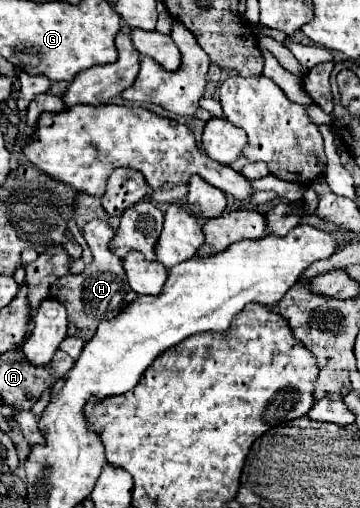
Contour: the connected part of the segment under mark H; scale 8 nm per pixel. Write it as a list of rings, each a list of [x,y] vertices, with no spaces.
[[[89,221],[83,227],[83,237],[93,253],[93,263],[85,267],[81,275],[65,275],[51,285],[51,297],[61,301],[69,315],[69,335],[81,337],[89,341],[95,335],[97,325],[103,319],[113,319],[127,305],[131,287],[127,285],[127,277],[123,273],[121,259],[109,251],[109,241],[113,237],[113,229],[105,221]]]

